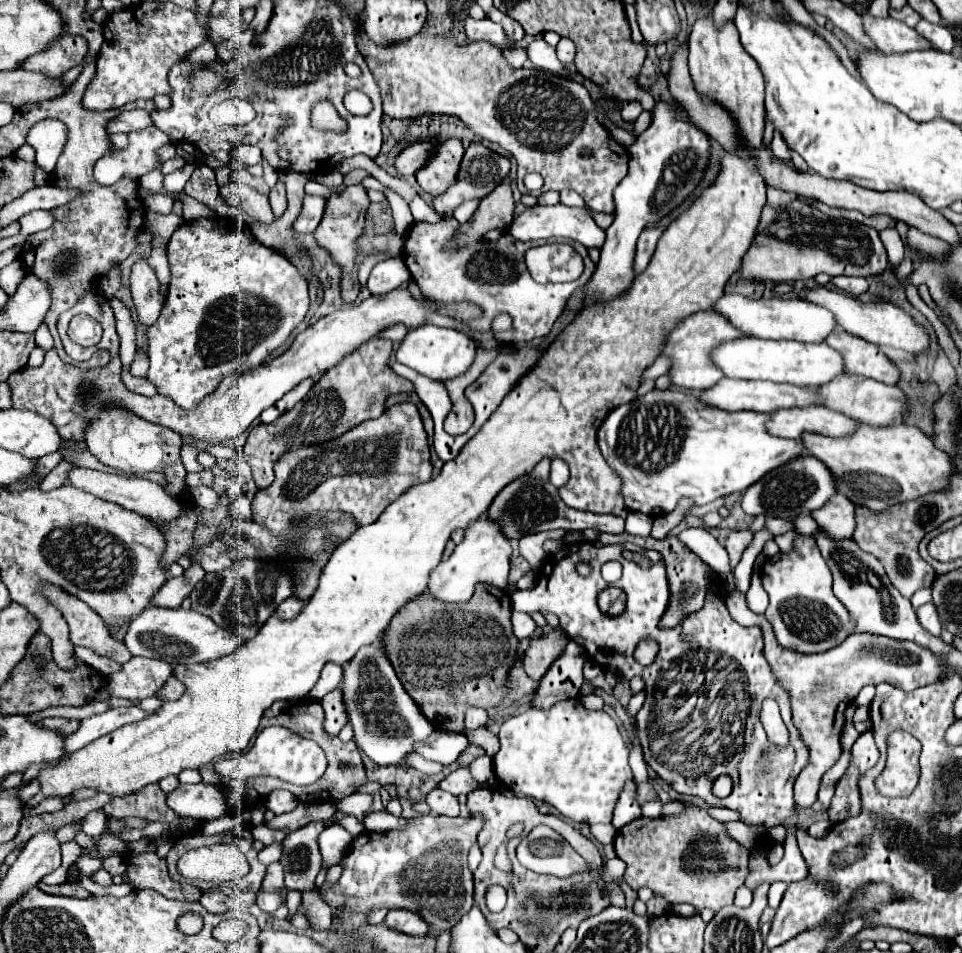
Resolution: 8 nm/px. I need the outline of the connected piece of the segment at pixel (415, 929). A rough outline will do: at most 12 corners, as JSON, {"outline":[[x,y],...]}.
{"outline":[[389,911],[383,923],[407,935],[425,935],[429,925],[409,911]]}

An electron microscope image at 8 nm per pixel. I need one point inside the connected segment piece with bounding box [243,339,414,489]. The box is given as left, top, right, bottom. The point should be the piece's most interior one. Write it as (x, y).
(365, 382)

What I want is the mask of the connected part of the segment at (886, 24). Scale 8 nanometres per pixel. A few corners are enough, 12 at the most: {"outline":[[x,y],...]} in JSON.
{"outline":[[861,13],[867,35],[883,53],[929,49],[915,29],[891,17]]}

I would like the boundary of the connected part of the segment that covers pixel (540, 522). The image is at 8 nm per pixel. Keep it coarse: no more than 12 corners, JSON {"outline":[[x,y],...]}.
{"outline":[[549,459],[509,483],[487,517],[509,539],[549,529],[623,533],[617,515],[567,507]]}

